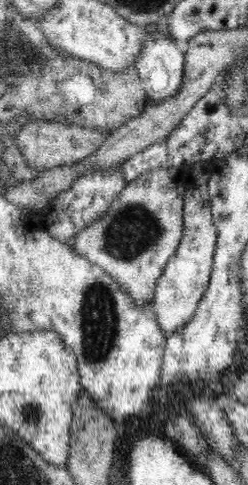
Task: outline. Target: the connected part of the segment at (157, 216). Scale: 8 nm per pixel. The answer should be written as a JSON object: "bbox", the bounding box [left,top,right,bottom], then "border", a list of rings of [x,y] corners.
{"bbox":[72,167,185,305],"border":[[[159,167],[130,180],[98,219],[72,238],[72,248],[111,275],[131,299],[142,305],[154,299],[156,284],[183,236],[185,171]]]}

